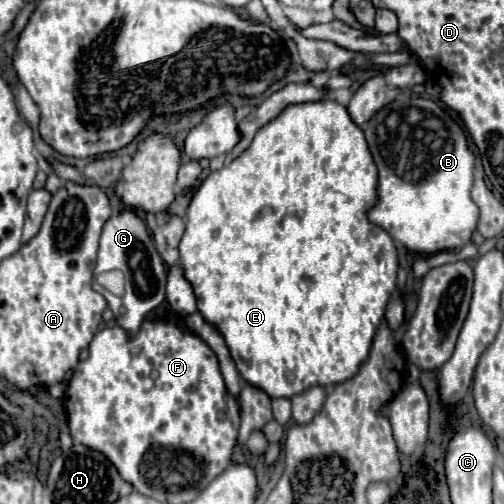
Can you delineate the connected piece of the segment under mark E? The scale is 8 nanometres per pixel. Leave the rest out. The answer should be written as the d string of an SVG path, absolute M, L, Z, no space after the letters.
M333 99L315 101L315 103L299 103L289 105L279 117L269 121L259 129L249 149L245 149L237 159L213 171L193 195L187 209L187 229L179 243L181 253L181 269L185 279L191 283L197 297L197 311L203 319L213 325L225 339L231 359L241 375L241 379L261 391L265 391L271 399L293 397L311 387L327 387L349 381L357 375L363 361L369 357L369 349L375 337L375 331L385 315L385 307L391 291L397 283L397 251L391 235L373 225L367 219L367 209L375 205L375 185L377 185L377 169L371 159L367 141L363 131L351 121L347 109Z

